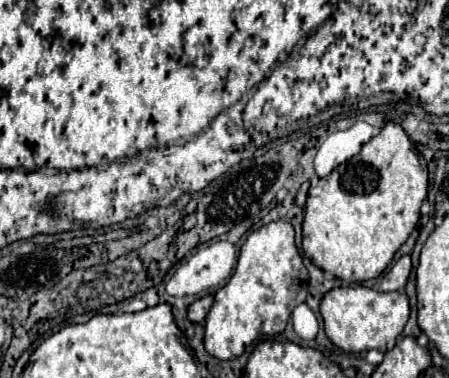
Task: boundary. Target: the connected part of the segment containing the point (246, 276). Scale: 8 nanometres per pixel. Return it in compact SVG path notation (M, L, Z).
M272 221L262 225L258 231L252 231L240 247L238 265L230 281L214 293L214 303L204 319L204 347L216 359L236 359L244 349L256 341L258 335L276 335L282 333L292 309L306 301L308 271L302 263L302 257L294 245L294 229L286 221Z

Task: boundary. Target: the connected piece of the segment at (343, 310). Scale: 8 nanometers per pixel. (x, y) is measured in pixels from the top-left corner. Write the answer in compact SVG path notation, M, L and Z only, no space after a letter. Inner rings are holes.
M364 285L336 287L322 297L320 315L324 319L326 337L342 351L352 351L352 353L362 353L370 349L390 351L396 345L396 339L408 321L410 305L408 305L408 297L400 291L380 293Z

